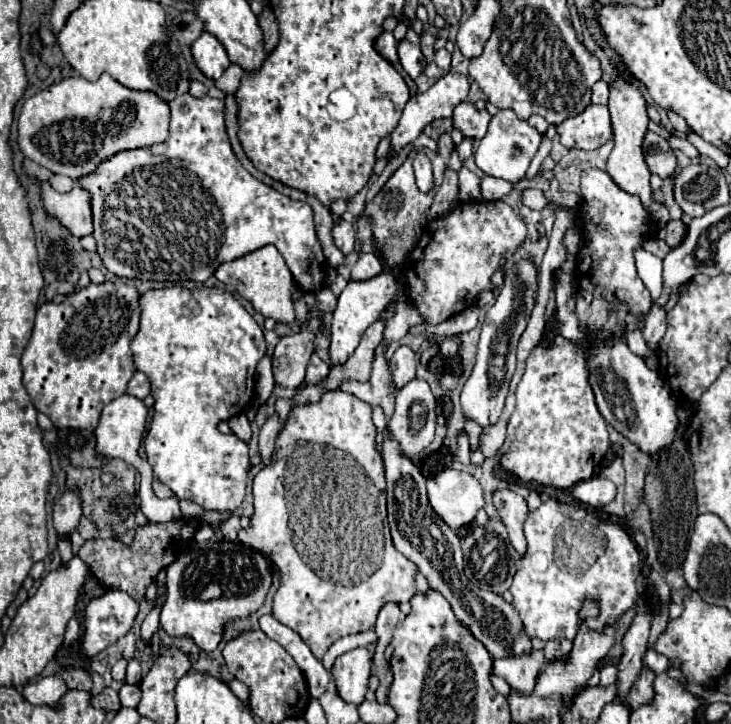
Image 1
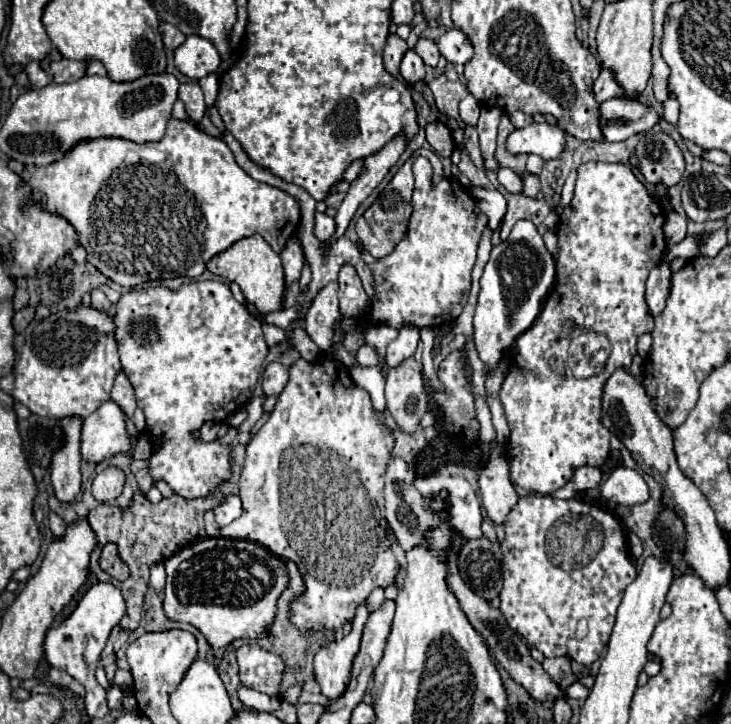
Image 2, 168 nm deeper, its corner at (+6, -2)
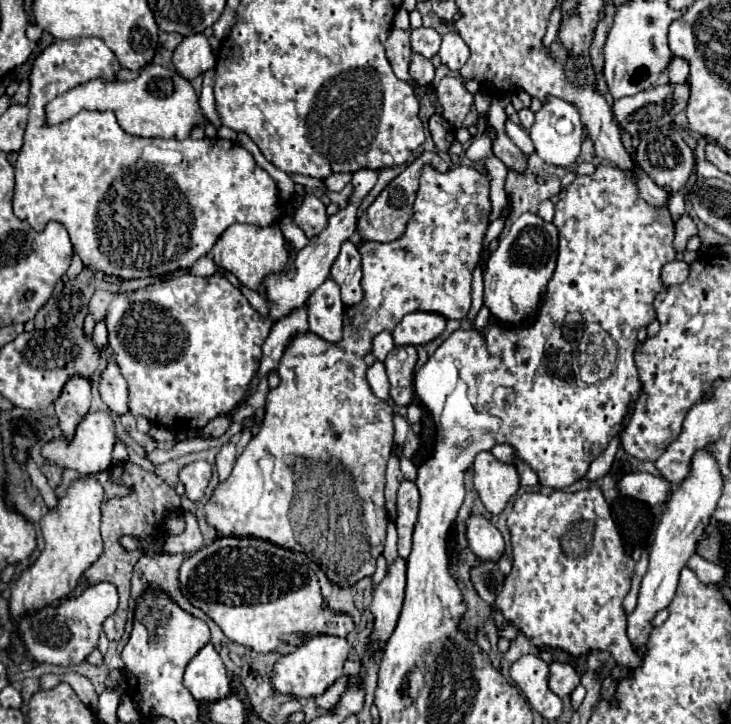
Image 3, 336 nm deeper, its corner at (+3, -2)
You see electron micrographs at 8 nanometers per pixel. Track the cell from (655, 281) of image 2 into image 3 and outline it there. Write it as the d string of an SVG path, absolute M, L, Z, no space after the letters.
M672 260L662 268L662 282L664 286L672 286L672 284L682 284L688 278L688 270L690 266L684 260Z

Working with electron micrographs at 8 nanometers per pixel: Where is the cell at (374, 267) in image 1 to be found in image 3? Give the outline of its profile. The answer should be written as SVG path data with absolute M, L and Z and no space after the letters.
M346 240L342 244L340 254L334 260L334 264L332 264L330 278L340 286L344 306L358 304L362 300L362 288L360 288L360 278L362 278L360 252L358 252L358 248L350 240Z

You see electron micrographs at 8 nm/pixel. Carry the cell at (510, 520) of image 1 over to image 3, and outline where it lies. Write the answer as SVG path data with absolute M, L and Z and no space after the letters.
M480 452L474 460L474 488L480 494L480 500L492 514L500 514L506 506L506 502L518 492L520 488L520 478L514 466L498 462L490 452Z

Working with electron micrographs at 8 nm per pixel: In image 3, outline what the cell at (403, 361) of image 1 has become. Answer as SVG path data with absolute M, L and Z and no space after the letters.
M412 312L406 314L396 330L392 332L394 344L426 344L434 338L438 338L446 328L446 318L436 312Z

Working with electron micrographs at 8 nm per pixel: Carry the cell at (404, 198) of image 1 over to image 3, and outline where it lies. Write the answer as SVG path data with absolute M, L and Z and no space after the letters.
M424 152L422 156L418 156L400 176L396 176L384 190L382 194L368 206L368 210L358 218L358 232L362 236L362 240L374 240L374 242L392 242L396 238L402 236L410 216L412 216L412 204L416 200L416 192L418 192L418 184L420 184L420 176L422 176L422 166L430 164L434 170L438 172L446 172L448 164L436 154L436 152Z

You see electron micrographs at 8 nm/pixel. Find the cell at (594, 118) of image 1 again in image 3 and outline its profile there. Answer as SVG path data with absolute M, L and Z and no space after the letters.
M668 82L664 86L652 86L652 88L636 94L636 96L616 100L614 102L614 118L618 120L618 126L628 130L630 134L648 132L648 130L660 128L664 124L670 124L678 112L686 110L688 98L690 98L690 84L688 82L682 82L682 84L670 84Z

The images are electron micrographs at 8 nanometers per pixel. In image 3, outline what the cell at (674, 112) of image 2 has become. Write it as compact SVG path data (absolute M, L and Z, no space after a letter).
M674 58L668 66L668 72L670 72L670 82L672 84L678 84L678 82L684 82L688 78L688 72L690 72L690 64L688 60L684 58Z

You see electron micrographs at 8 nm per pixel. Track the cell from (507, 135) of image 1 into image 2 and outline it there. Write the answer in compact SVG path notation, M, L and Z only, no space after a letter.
M529 124L525 128L515 128L509 132L505 140L505 150L509 154L537 154L543 160L557 158L563 152L563 136L565 130L561 126L545 124Z

